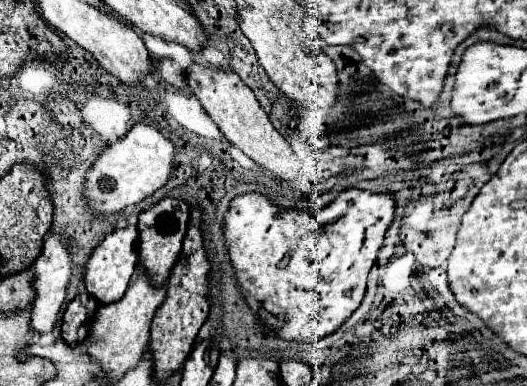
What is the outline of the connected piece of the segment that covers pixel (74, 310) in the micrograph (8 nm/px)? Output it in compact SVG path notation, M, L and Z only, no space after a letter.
M80 293L74 301L70 301L62 321L62 337L66 343L82 343L88 337L96 307L96 299L88 293Z

